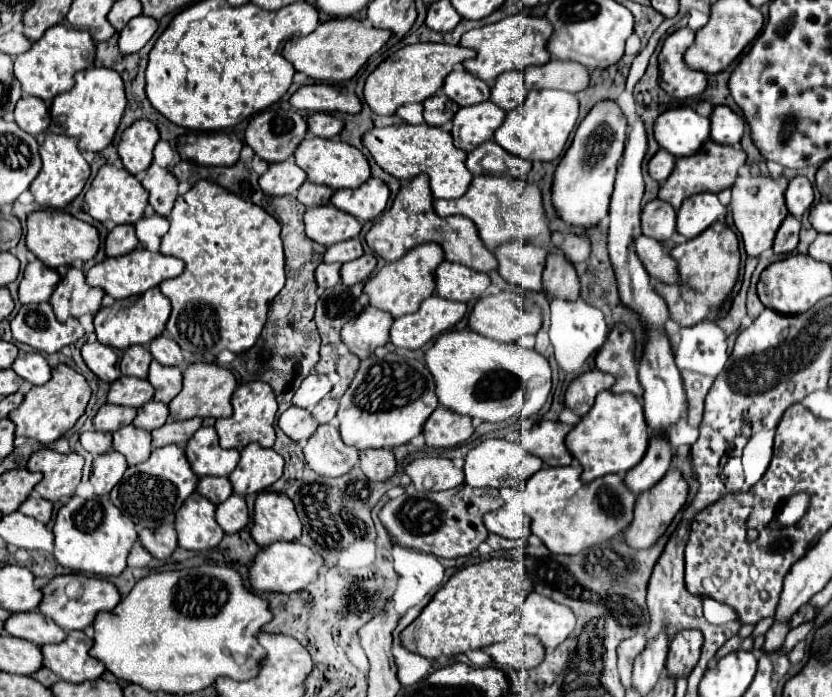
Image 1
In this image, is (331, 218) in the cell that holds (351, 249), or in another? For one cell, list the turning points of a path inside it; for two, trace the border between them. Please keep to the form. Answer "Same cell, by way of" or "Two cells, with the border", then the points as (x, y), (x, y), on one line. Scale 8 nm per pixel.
Two cells, with the border (326, 248), (329, 247), (329, 245), (334, 245), (335, 243), (341, 241), (347, 241), (347, 239), (358, 238)

